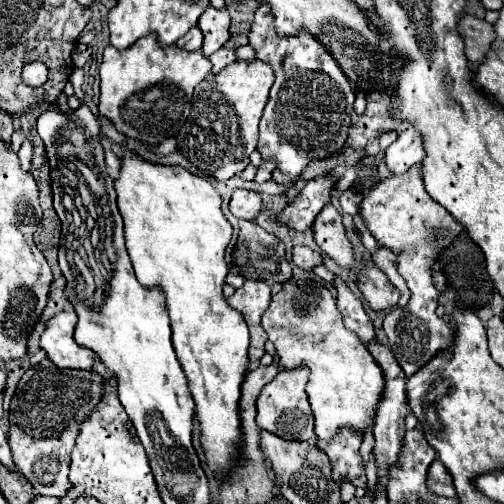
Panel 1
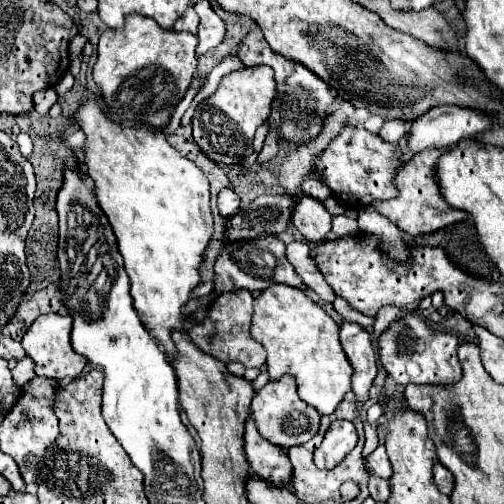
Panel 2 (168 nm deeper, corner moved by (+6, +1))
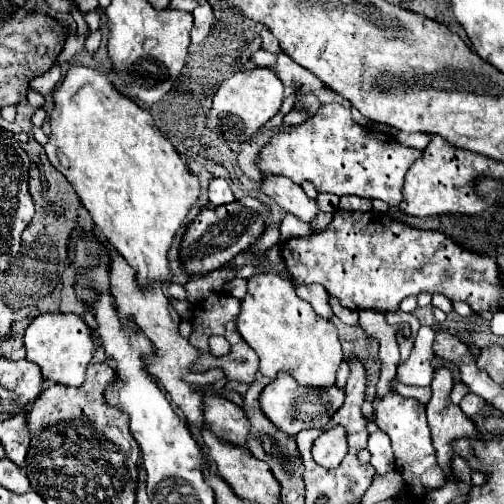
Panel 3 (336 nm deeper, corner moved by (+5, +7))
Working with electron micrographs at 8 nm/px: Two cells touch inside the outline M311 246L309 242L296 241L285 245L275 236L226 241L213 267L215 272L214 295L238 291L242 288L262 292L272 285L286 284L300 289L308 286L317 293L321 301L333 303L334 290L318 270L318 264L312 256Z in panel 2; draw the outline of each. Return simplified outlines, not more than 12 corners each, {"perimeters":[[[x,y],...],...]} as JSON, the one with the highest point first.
{"perimeters":[[[275,236],[226,241],[214,295],[304,289]],[[309,242],[287,245],[296,274],[320,297],[333,303],[334,290],[315,263]]]}

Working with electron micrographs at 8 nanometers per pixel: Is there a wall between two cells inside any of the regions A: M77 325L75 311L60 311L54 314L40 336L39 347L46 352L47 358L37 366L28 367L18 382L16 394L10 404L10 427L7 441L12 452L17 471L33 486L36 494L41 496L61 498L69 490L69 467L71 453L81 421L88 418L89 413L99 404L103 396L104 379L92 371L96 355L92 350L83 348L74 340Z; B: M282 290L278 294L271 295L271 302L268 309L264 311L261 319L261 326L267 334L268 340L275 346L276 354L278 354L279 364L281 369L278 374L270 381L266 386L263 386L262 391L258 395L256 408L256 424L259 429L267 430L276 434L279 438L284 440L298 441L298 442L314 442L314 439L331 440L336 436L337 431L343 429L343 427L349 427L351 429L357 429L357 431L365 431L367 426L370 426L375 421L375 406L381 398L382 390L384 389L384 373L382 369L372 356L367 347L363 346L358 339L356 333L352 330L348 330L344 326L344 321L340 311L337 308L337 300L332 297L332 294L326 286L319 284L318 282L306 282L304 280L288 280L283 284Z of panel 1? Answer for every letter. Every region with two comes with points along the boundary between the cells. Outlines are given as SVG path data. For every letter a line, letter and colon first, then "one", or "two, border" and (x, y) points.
A: two, border (47, 358), (57, 367), (87, 369), (91, 371)
B: two, border (281, 368), (291, 369), (304, 365), (308, 369), (305, 390), (314, 419), (316, 437)

